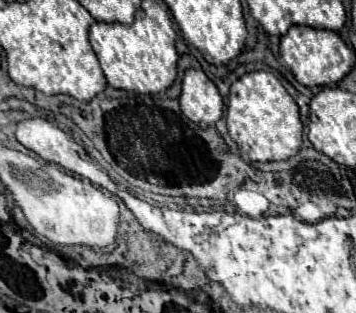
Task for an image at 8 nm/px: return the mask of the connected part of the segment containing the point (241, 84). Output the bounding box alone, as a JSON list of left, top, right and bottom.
[226,71,302,161]

